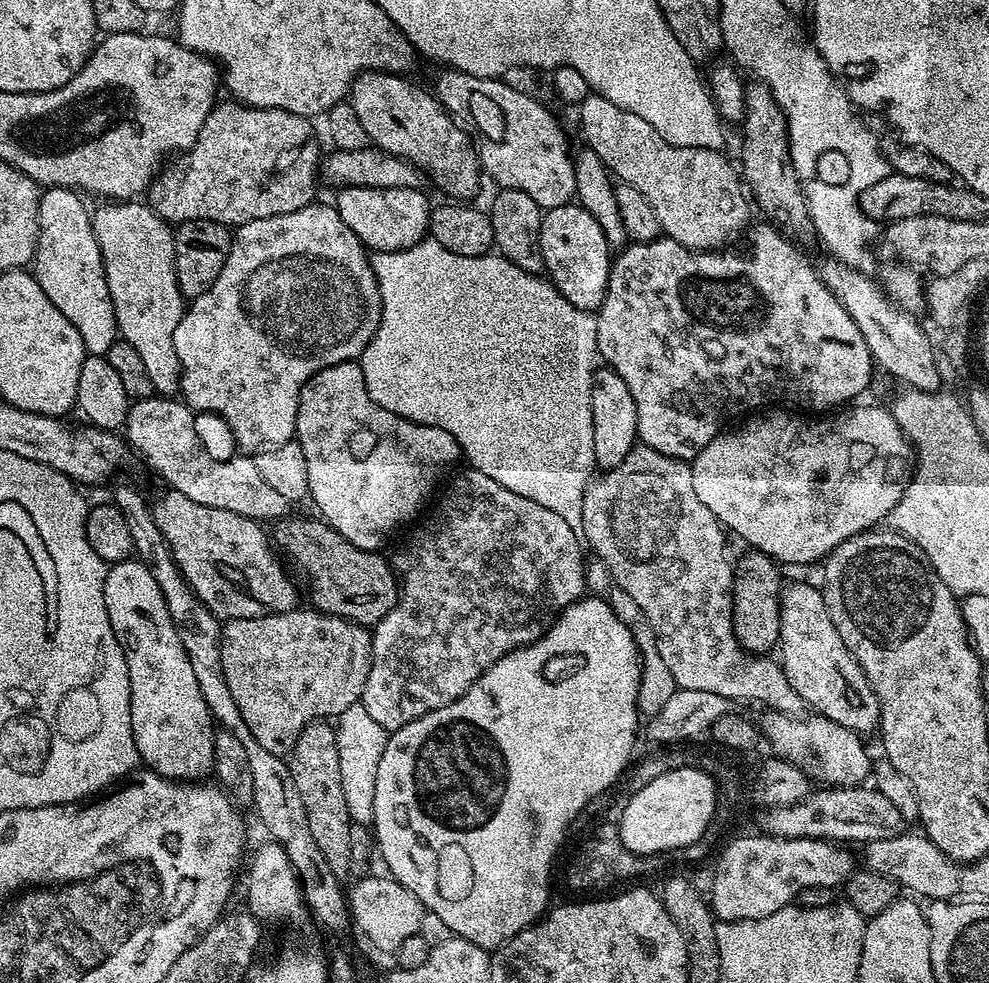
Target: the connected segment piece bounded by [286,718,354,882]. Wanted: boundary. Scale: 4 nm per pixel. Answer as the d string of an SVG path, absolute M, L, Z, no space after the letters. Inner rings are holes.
M313 719L298 734L292 751L287 757L288 768L292 772L294 786L298 788L298 794L302 797L302 806L306 807L306 818L309 819L310 834L314 837L322 856L326 858L330 870L340 881L345 881L347 875L353 871L352 849L350 841L350 830L354 823L349 818L346 796L342 791L342 770L338 767L338 742L336 741L336 729L331 723L323 719Z

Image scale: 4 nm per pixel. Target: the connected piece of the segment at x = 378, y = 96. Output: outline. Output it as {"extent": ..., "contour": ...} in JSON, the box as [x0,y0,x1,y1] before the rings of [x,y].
{"extent":[350,72,482,198],"contour":[[[363,72],[352,83],[350,103],[354,114],[358,114],[358,122],[366,129],[369,141],[375,147],[394,154],[403,160],[409,160],[417,168],[423,170],[430,179],[444,186],[452,198],[472,198],[480,188],[482,169],[480,158],[476,154],[475,143],[467,131],[454,119],[436,99],[431,91],[411,84],[408,78],[391,72]]]}

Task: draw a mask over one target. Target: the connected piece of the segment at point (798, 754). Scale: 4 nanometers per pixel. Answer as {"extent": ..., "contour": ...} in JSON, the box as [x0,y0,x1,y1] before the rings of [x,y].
{"extent":[762,710,873,786],"contour":[[[771,710],[763,713],[764,724],[762,720],[762,736],[765,741],[772,743],[771,750],[777,757],[787,758],[792,763],[799,766],[806,765],[808,759],[813,756],[816,759],[816,768],[820,771],[821,781],[827,782],[832,786],[860,786],[865,783],[864,780],[869,779],[870,769],[873,767],[873,757],[868,757],[868,752],[864,749],[861,733],[851,732],[846,726],[835,724],[834,721],[828,720],[819,714],[809,715],[809,720],[796,720],[800,718],[793,718],[786,712],[773,712]]]}

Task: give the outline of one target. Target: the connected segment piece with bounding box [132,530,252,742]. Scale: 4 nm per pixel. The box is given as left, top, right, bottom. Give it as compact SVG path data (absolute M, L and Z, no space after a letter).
M162 530L135 536L132 539L135 555L145 561L148 569L154 574L154 582L158 582L158 590L166 598L166 610L170 610L170 618L178 630L178 638L182 638L182 646L186 650L186 658L190 658L190 667L194 669L194 678L198 682L198 690L202 690L202 702L210 710L213 721L225 732L234 734L238 742L250 738L250 726L238 711L234 697L230 695L230 685L226 682L226 674L222 671L222 650L220 649L221 621L216 613L209 610L194 594L194 590L186 582L186 578L178 570L172 557L170 546L162 534Z

